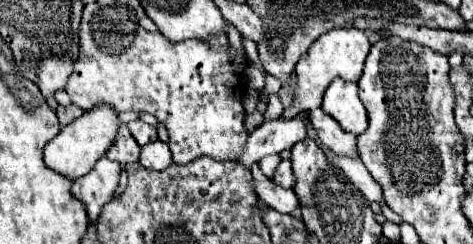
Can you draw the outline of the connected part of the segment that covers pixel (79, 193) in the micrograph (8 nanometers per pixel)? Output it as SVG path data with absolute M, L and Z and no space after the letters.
M101 157L85 177L73 181L71 193L87 205L89 221L97 221L103 205L113 199L113 193L119 185L119 175L121 165L117 161Z

